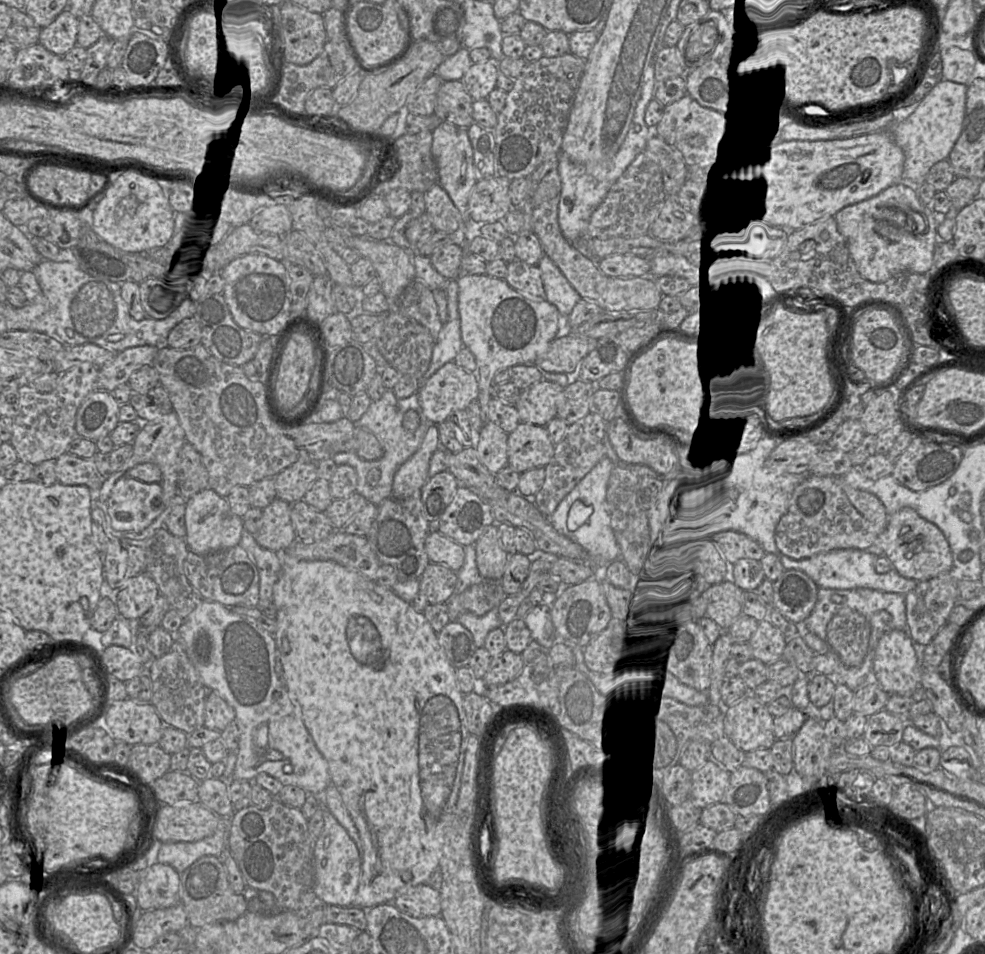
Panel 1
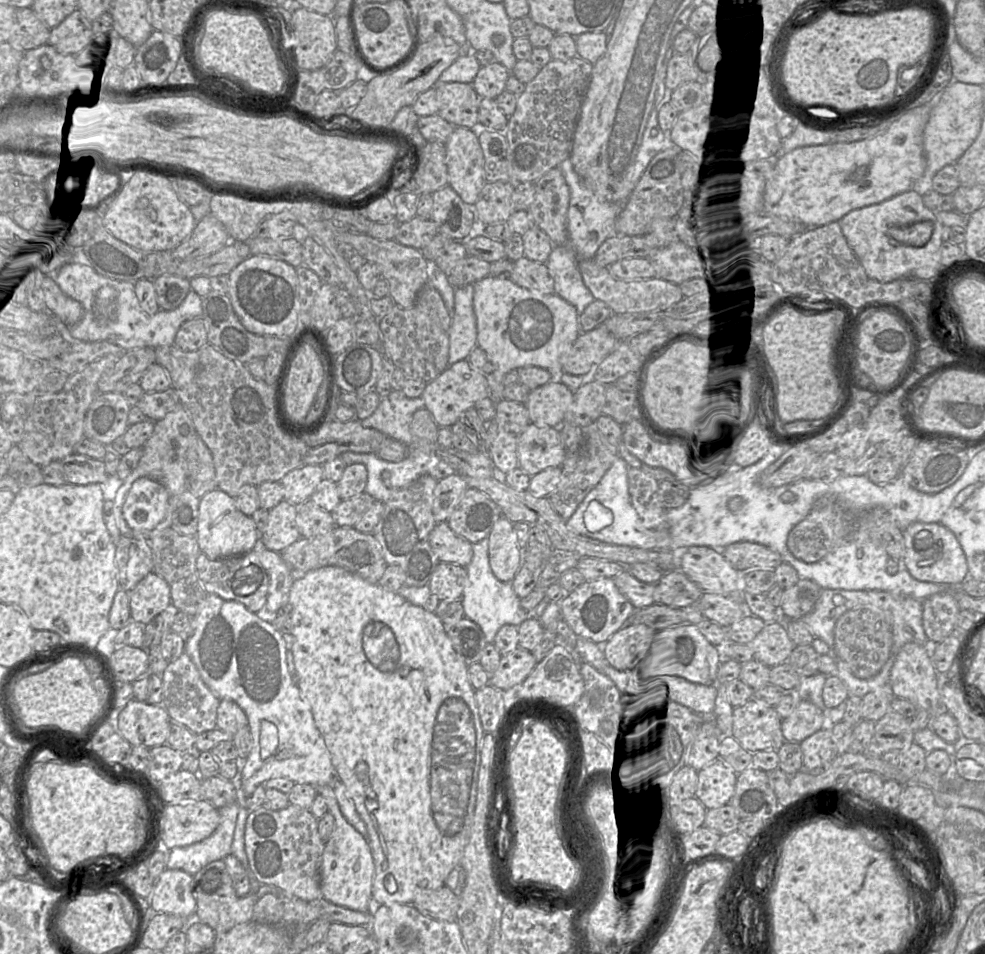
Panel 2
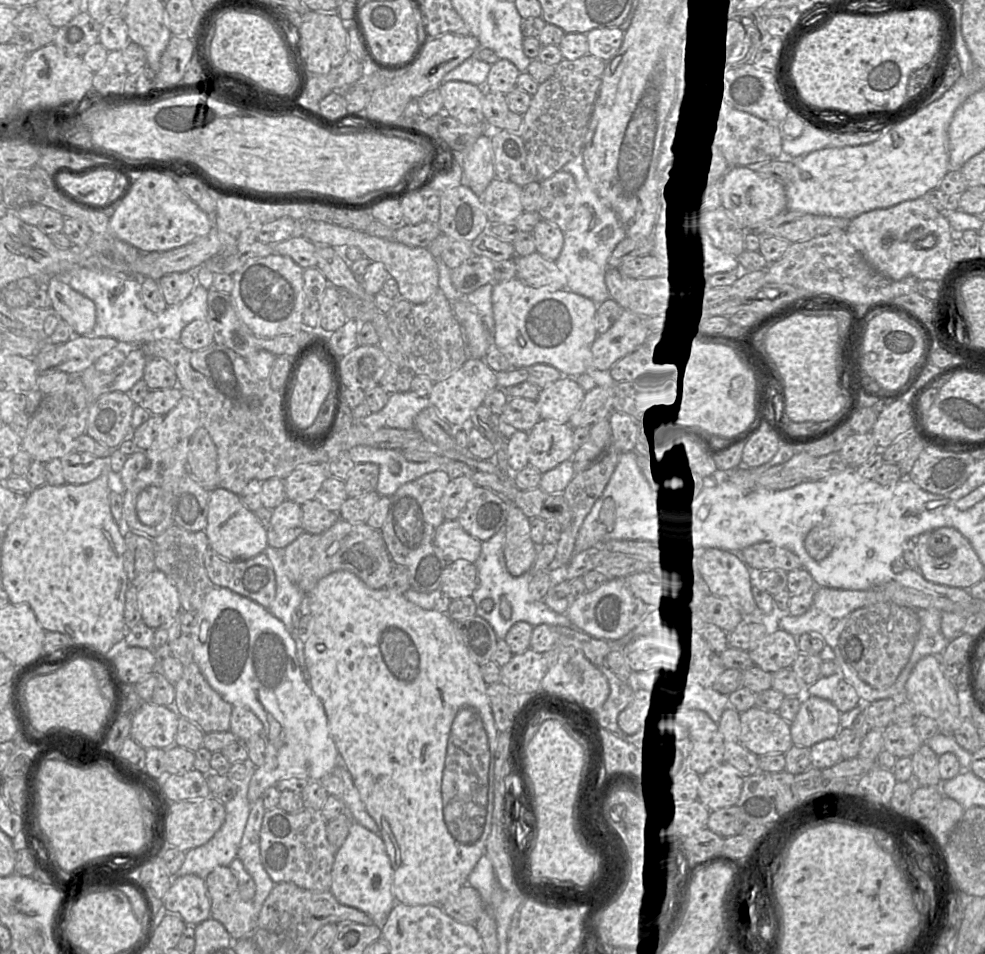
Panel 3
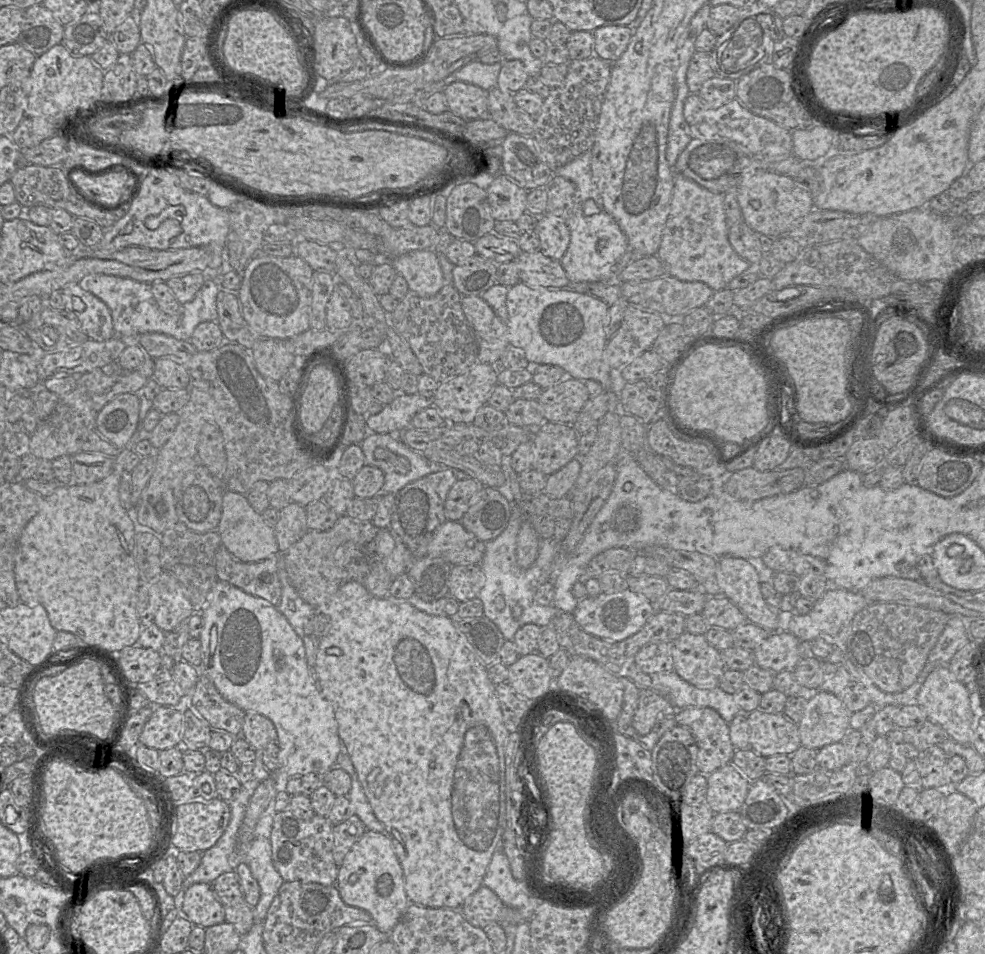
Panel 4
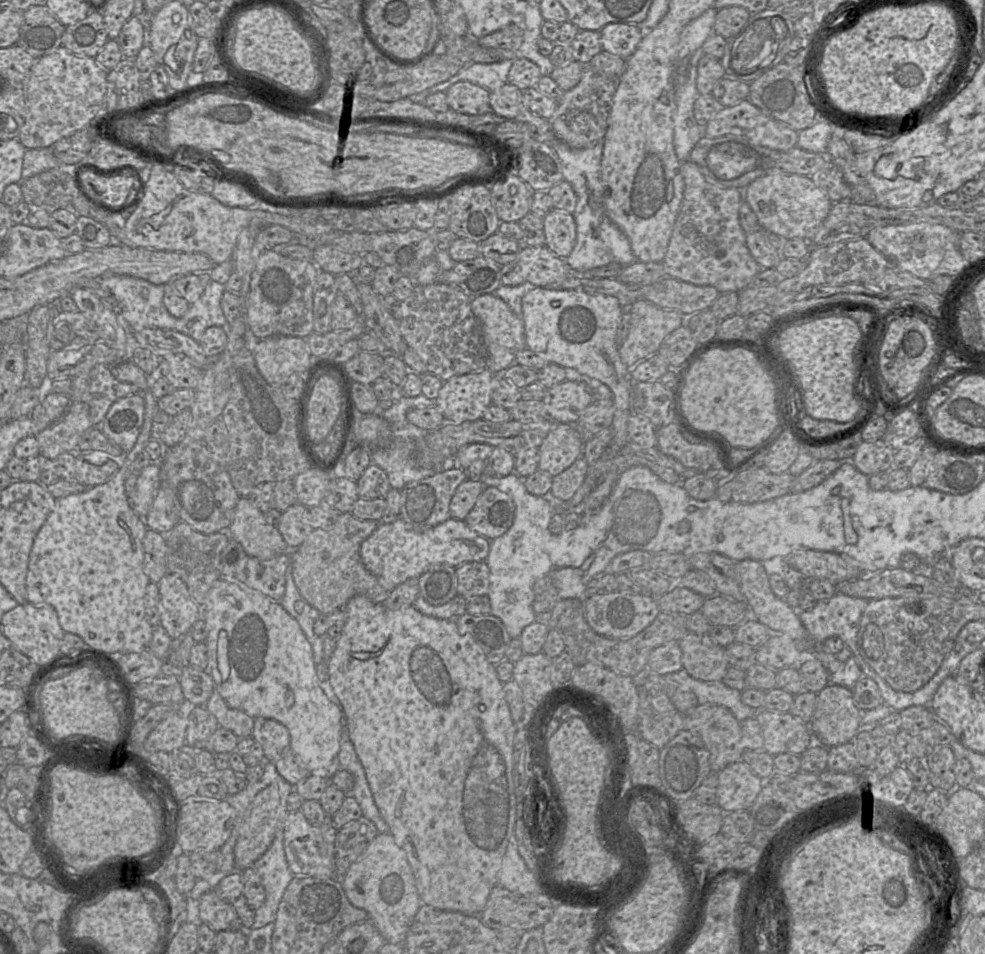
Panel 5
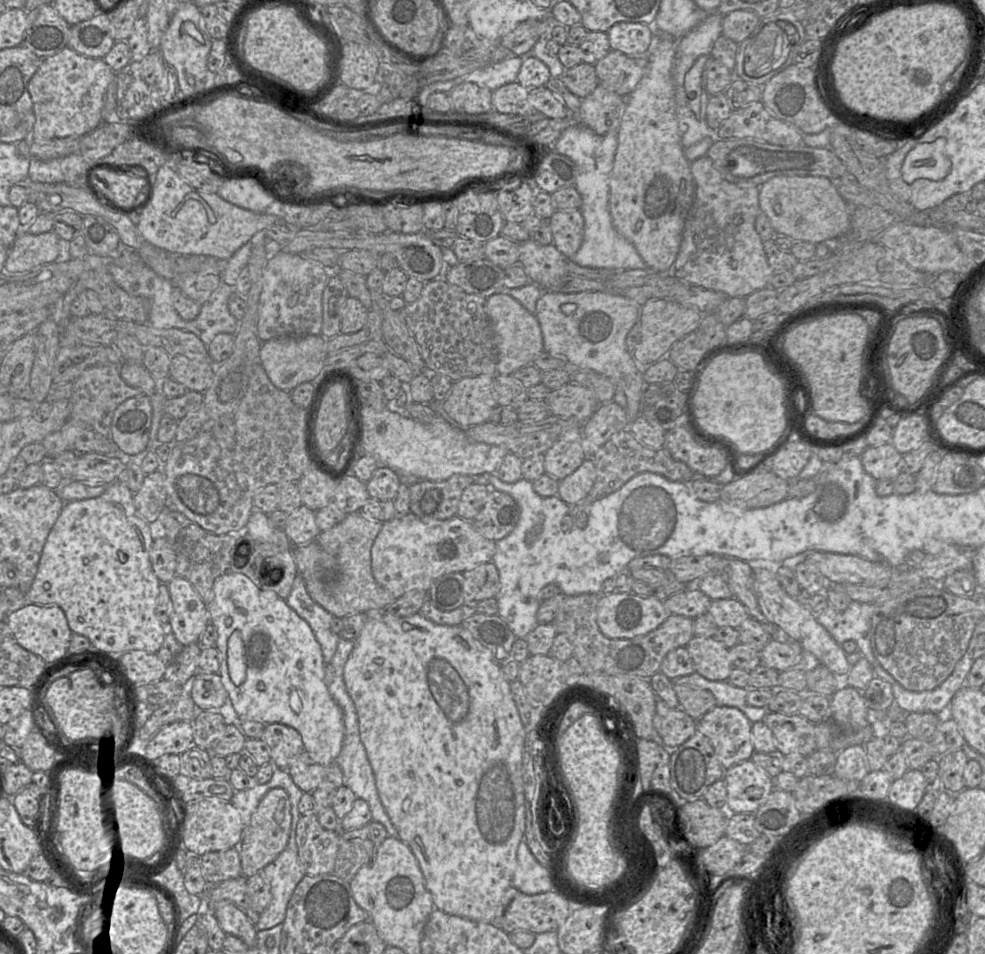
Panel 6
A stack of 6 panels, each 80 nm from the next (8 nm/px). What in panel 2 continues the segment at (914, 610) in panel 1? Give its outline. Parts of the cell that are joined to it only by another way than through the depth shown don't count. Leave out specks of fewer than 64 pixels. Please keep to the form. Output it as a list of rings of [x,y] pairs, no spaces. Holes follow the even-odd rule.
[[[952,592],[937,593],[922,600],[922,623],[930,642],[939,643],[957,627],[960,607]]]

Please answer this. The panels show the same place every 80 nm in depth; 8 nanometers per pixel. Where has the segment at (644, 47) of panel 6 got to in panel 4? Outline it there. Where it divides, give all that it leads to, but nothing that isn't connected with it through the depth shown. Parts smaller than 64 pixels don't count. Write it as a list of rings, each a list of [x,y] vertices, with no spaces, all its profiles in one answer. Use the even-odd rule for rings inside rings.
[[[604,26],[594,30],[594,55],[614,63],[625,52],[633,32],[630,26]]]

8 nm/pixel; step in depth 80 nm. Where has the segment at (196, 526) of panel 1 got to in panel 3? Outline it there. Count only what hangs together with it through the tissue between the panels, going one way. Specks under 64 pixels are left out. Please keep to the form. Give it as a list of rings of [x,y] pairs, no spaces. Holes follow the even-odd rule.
[[[220,487],[210,492],[204,532],[210,551],[229,561],[251,559],[264,553],[268,547],[267,529],[261,525],[255,513],[243,504],[240,496]]]

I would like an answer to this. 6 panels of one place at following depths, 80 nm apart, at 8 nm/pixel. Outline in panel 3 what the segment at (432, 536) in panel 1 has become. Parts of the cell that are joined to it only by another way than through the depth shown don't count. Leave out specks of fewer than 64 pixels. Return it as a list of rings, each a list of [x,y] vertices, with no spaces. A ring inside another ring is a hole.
[[[445,520],[436,530],[434,545],[449,562],[475,563],[481,553],[482,542],[469,535],[456,520]]]

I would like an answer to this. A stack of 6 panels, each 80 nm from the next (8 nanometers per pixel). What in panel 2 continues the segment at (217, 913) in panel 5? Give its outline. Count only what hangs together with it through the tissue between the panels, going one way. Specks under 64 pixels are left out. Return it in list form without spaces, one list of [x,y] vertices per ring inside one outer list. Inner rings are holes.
[[[166,869],[159,876],[149,897],[149,907],[154,912],[172,914],[185,918],[187,921],[194,919],[196,911],[196,901],[192,892],[192,877],[184,871]]]

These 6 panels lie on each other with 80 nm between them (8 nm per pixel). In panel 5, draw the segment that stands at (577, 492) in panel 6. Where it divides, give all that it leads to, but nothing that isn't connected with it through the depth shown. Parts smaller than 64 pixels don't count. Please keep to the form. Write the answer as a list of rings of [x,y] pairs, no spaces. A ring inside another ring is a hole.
[[[580,457],[563,472],[552,477],[552,486],[549,497],[551,497],[553,501],[570,501],[582,485],[588,468],[588,462]]]

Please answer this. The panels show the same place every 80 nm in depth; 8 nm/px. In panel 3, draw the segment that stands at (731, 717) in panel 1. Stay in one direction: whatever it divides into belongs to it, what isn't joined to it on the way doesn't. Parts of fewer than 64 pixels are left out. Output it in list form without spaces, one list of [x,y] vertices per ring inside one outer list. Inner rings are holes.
[[[758,707],[740,713],[739,743],[758,757],[785,754],[794,745],[790,723],[777,712]]]

